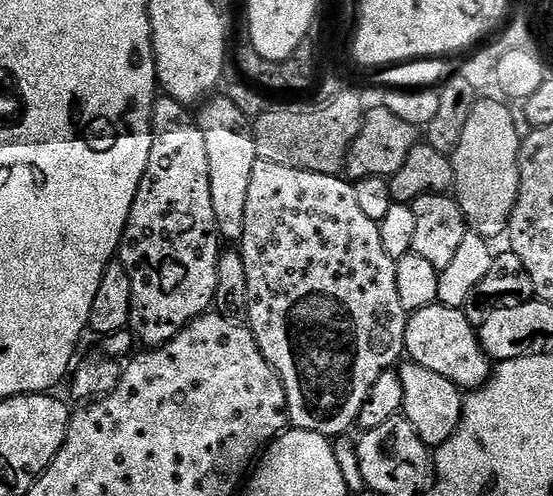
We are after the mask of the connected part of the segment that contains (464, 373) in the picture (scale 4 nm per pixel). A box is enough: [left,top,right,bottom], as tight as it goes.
[404,303,492,391]

